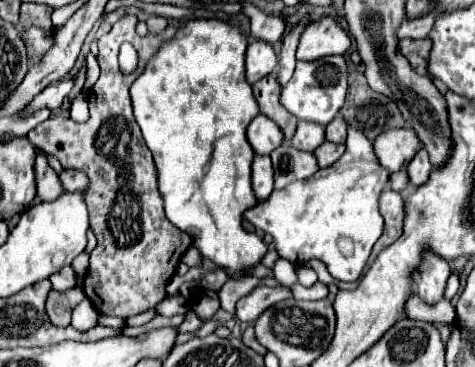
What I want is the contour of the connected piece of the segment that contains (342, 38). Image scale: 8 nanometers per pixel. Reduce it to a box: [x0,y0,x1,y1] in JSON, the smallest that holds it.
[297,16,351,62]

